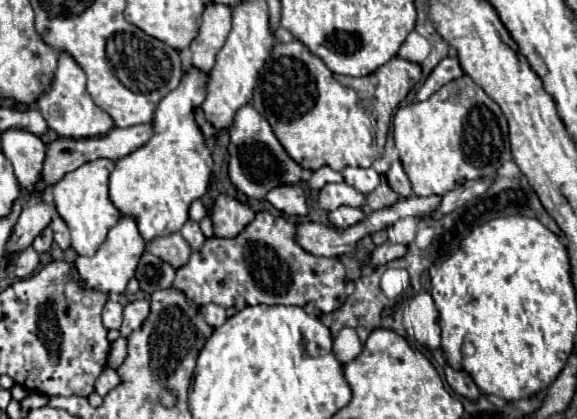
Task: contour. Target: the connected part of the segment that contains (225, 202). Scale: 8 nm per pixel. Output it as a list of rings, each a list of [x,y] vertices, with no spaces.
[[[221,195],[211,211],[215,237],[223,237],[223,239],[237,237],[253,221],[253,217],[255,217],[253,209],[239,203],[237,199]]]

